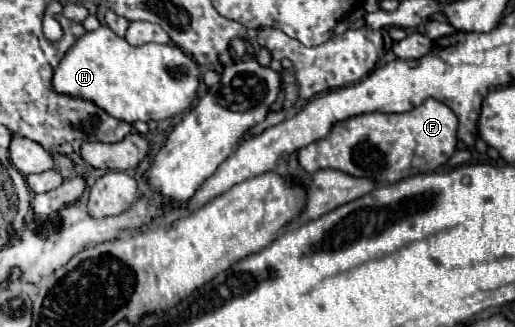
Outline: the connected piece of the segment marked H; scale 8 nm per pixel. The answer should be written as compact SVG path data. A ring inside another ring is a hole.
M100 26L94 32L86 32L76 40L72 48L64 54L58 68L52 76L52 88L56 94L66 94L72 98L82 98L94 102L98 108L108 112L110 116L124 120L128 124L136 120L164 120L184 112L198 90L198 66L196 62L186 56L174 44L144 44L144 46L130 46L124 38L116 36L108 26Z

